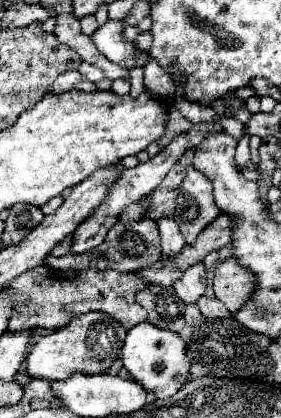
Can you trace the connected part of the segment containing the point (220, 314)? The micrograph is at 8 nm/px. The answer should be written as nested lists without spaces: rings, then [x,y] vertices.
[[[202,296],[198,299],[197,305],[201,313],[209,319],[223,319],[231,316],[225,305],[215,297]]]

